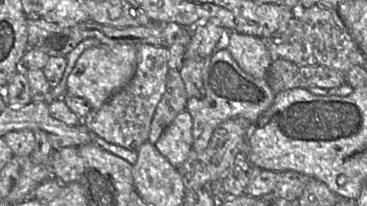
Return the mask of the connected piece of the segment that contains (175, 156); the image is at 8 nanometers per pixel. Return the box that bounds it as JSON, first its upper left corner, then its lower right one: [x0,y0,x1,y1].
[155,110,193,168]

